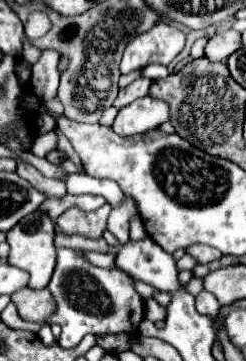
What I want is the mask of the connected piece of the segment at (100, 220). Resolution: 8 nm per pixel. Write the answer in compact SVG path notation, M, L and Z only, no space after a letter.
M103 205L93 213L85 213L73 207L73 209L67 209L57 219L57 227L63 235L83 235L89 239L99 239L105 231L109 211L111 211L111 205Z

